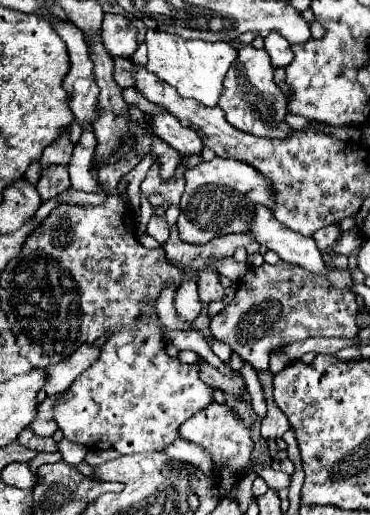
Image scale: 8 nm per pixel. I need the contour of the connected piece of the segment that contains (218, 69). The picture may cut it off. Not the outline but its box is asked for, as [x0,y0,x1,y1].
[145,28,237,106]

